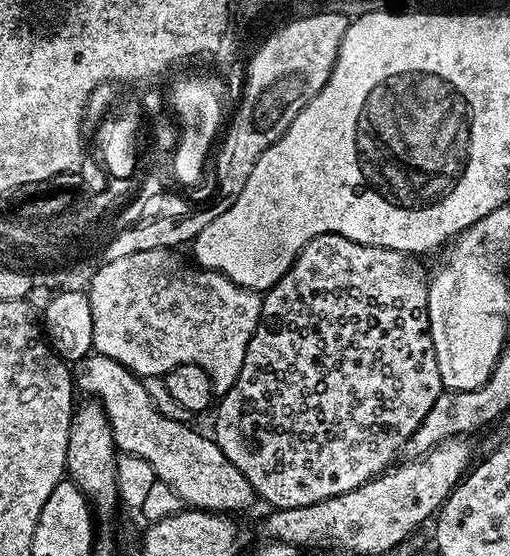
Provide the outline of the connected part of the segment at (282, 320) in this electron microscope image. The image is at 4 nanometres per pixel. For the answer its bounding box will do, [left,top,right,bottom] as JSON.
[212,233,443,509]

